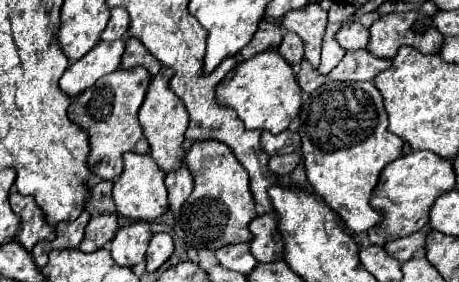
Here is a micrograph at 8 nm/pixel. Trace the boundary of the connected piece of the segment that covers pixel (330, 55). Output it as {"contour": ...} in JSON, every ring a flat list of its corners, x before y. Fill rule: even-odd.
{"contour":[[337,22,337,24,329,24,329,32,327,32,327,38,323,42,323,52,321,52,321,64,319,64,319,74,329,74,329,70,333,70,341,58,345,56,345,50,339,46,337,38,335,38,335,30,341,28,343,22]]}

